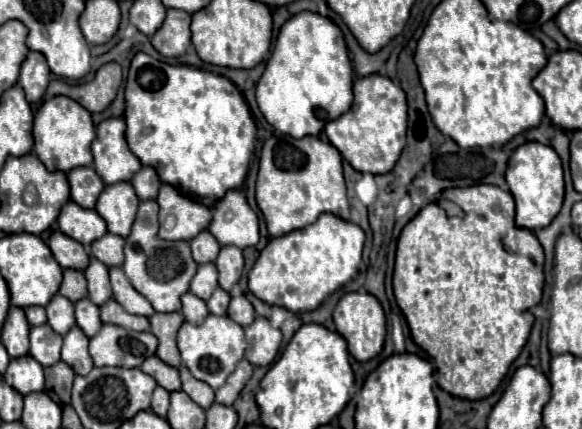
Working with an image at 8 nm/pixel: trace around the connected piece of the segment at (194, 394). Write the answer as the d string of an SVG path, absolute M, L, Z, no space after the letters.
M180 367L180 379L182 379L182 391L188 397L192 397L192 401L196 401L202 409L208 409L214 403L214 389L204 381L194 379L186 367Z

